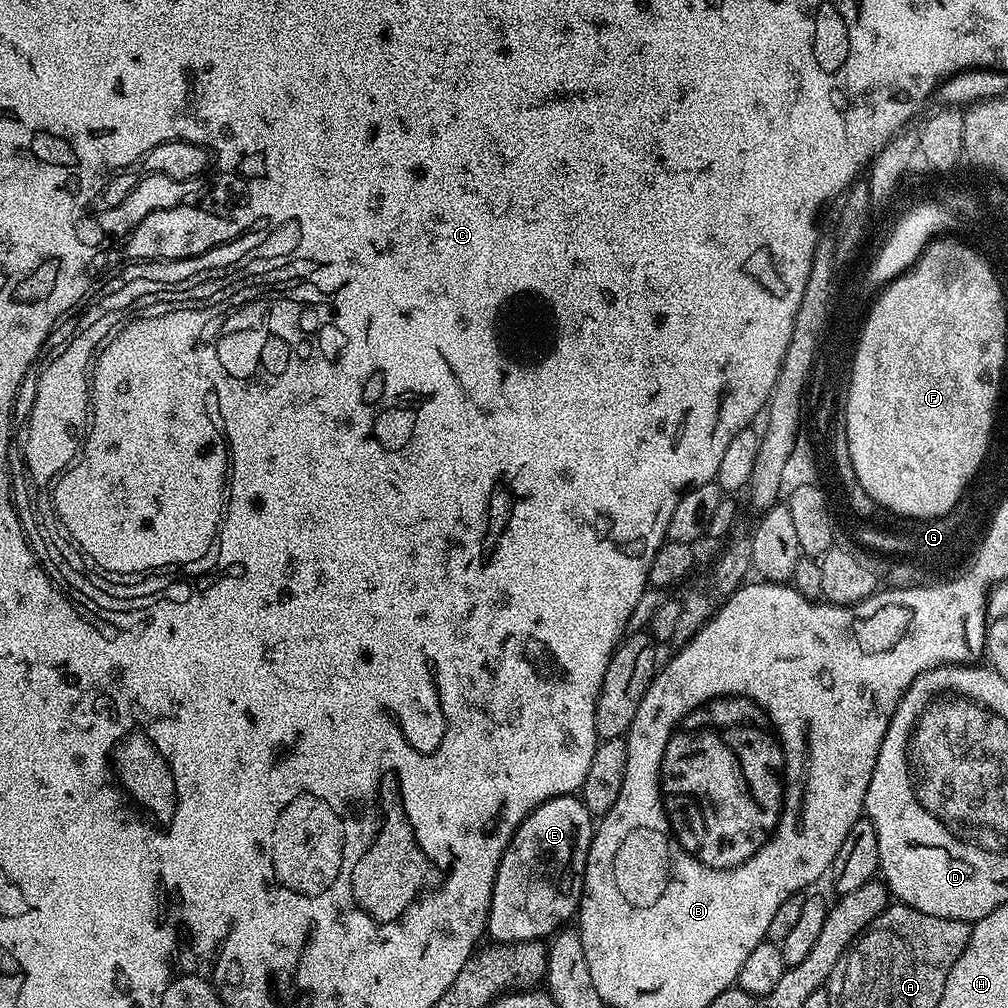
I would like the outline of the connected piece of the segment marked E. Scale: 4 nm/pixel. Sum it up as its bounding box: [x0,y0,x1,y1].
[487,795,594,944]

